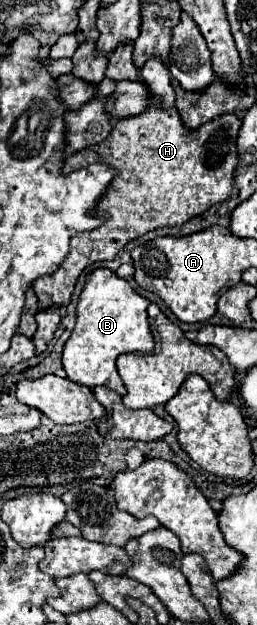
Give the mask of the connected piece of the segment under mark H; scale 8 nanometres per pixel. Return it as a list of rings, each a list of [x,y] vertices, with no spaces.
[[[149,107],[145,113],[119,119],[103,143],[69,155],[65,159],[63,173],[77,171],[81,161],[85,161],[87,165],[107,163],[109,167],[115,167],[115,177],[91,211],[103,223],[89,233],[73,235],[69,255],[55,275],[45,275],[31,283],[39,299],[39,309],[69,303],[81,271],[91,263],[113,261],[129,241],[145,235],[147,231],[167,225],[183,225],[191,217],[197,217],[227,199],[239,161],[235,147],[239,127],[241,119],[235,113],[229,113],[191,131],[183,127],[175,107],[171,111],[155,111]]]

